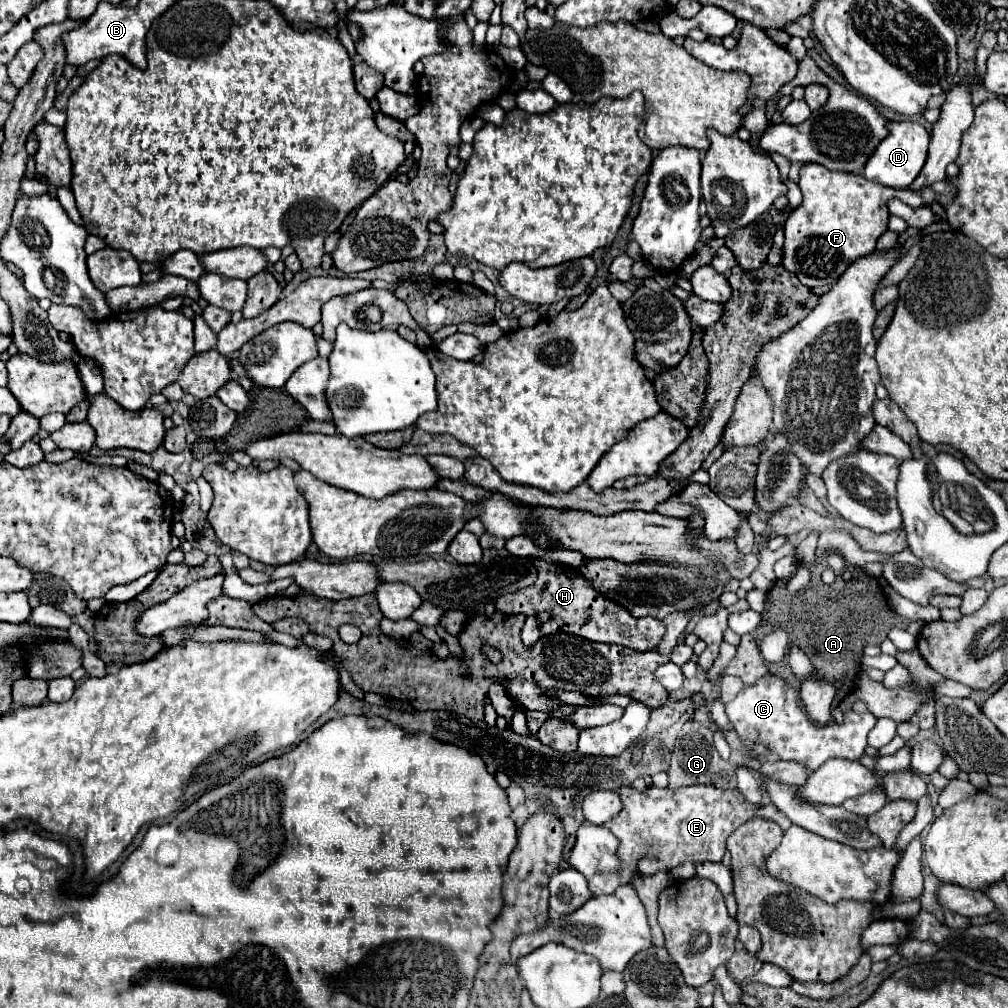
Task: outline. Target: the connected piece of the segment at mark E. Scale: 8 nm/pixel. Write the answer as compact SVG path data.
M712 785L680 789L648 787L646 791L620 787L618 795L624 803L624 809L608 823L608 829L620 837L618 855L622 859L622 869L614 875L590 877L588 885L594 895L610 895L616 891L616 887L630 883L634 875L670 871L686 861L722 861L730 833L744 825L758 809L756 805L748 803L738 789L718 789Z

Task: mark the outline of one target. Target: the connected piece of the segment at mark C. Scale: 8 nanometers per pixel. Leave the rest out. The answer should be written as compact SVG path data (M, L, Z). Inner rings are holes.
M768 675L738 693L736 699L726 703L726 713L744 743L758 741L768 749L768 753L778 755L780 759L800 761L812 771L816 771L828 759L860 759L860 755L868 747L866 737L876 725L876 717L868 711L846 713L842 725L816 725L802 709L798 693L782 677L776 675Z

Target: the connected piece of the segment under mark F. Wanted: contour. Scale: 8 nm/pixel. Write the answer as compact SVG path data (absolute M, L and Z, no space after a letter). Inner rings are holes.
M806 163L798 181L804 203L784 225L784 267L810 289L832 285L856 259L876 251L878 237L888 229L888 201L899 198L911 207L926 205L909 189L892 189L868 181L864 175L830 171L824 165Z

